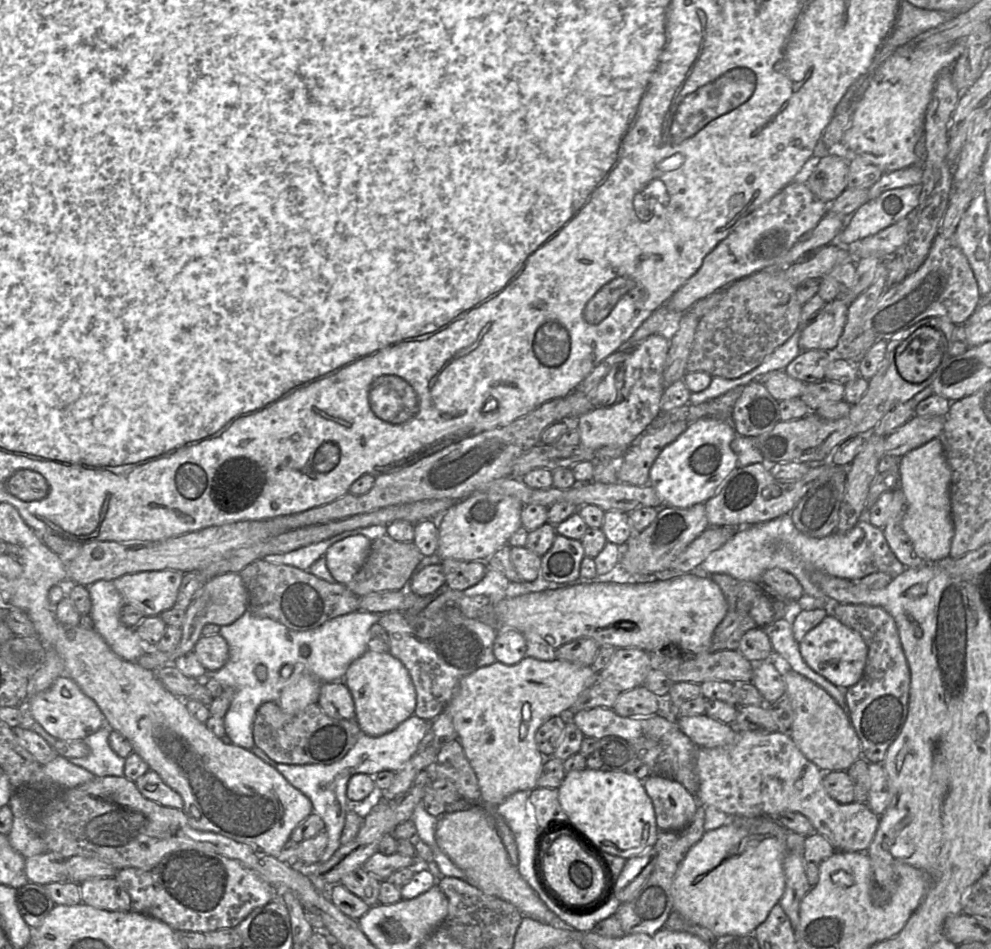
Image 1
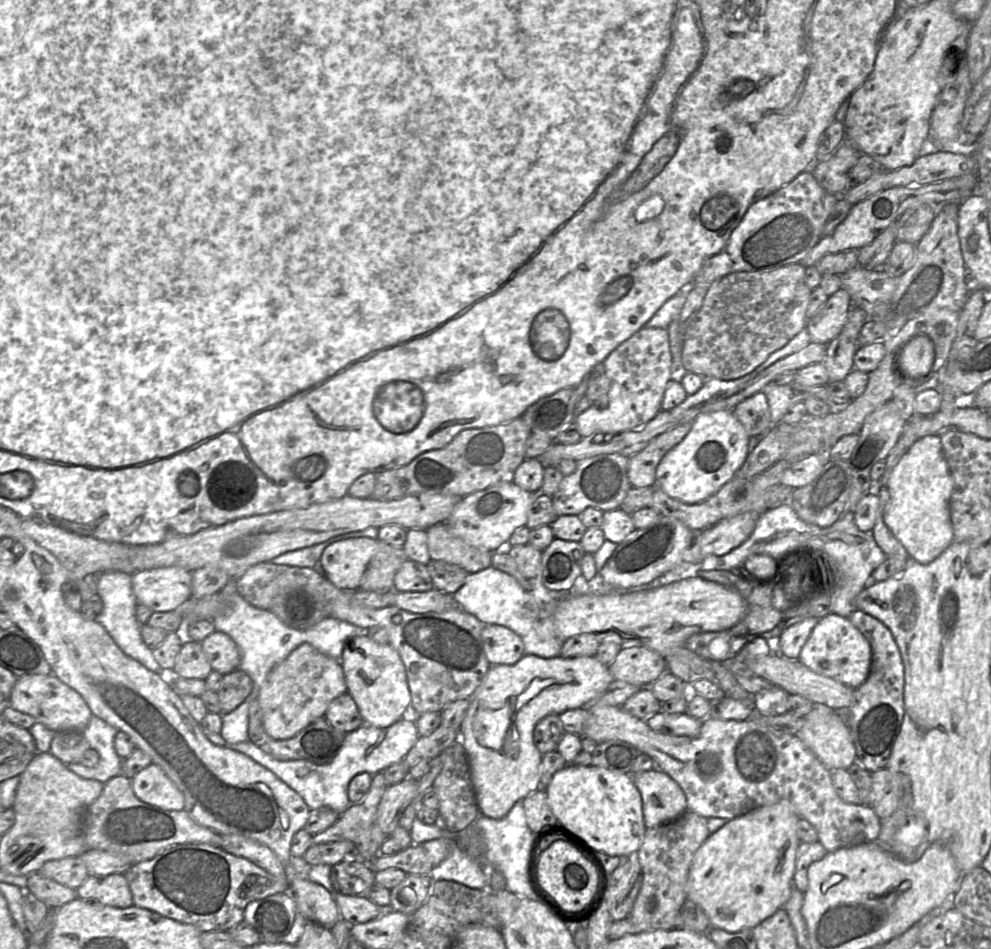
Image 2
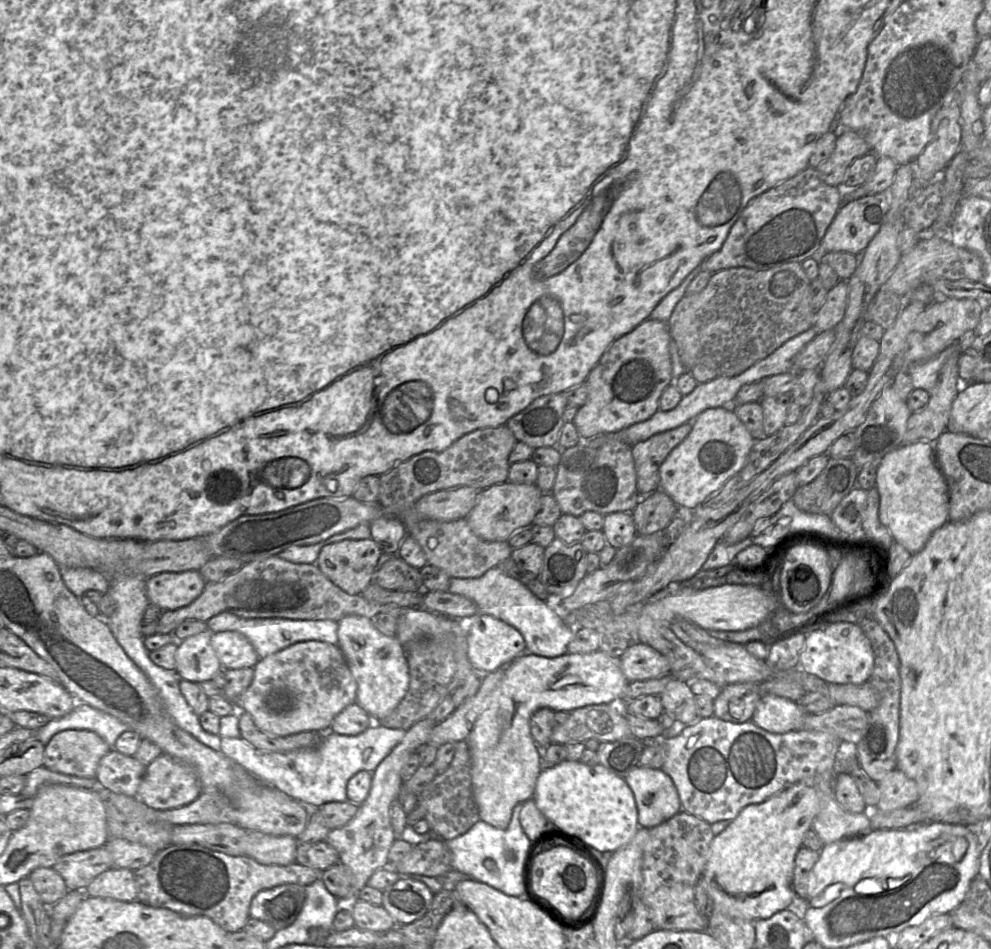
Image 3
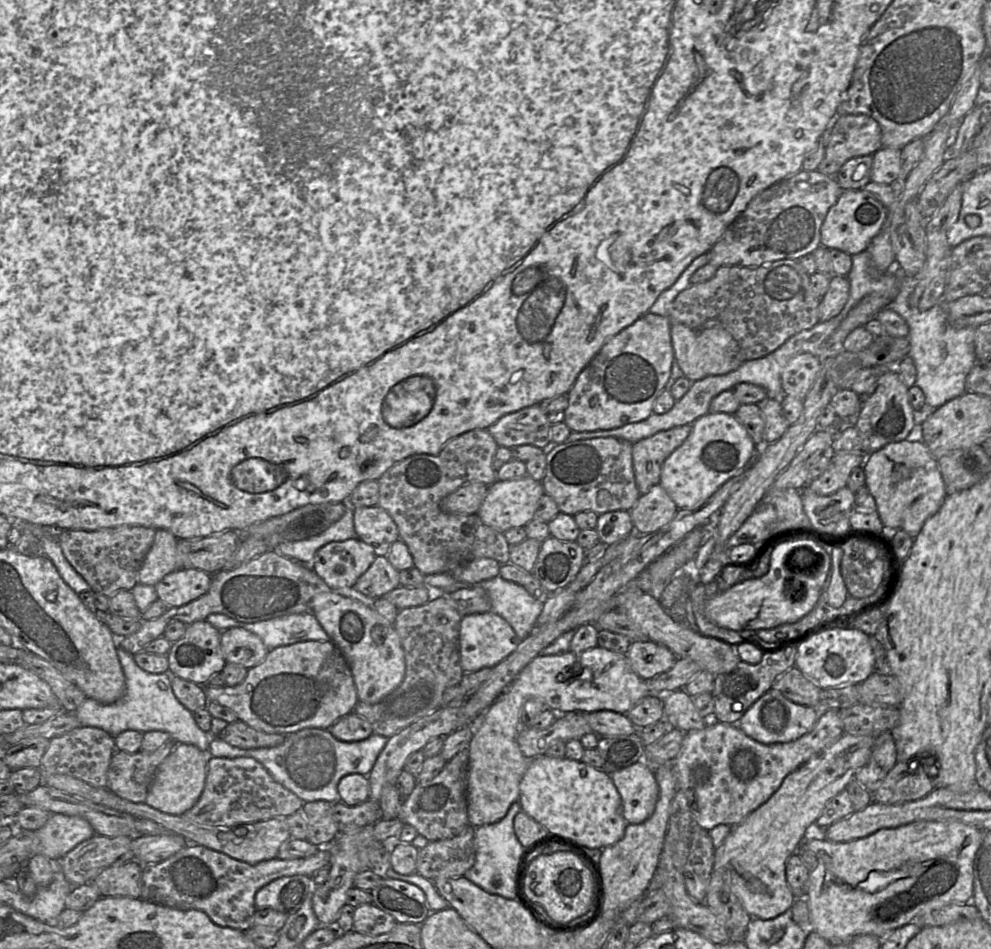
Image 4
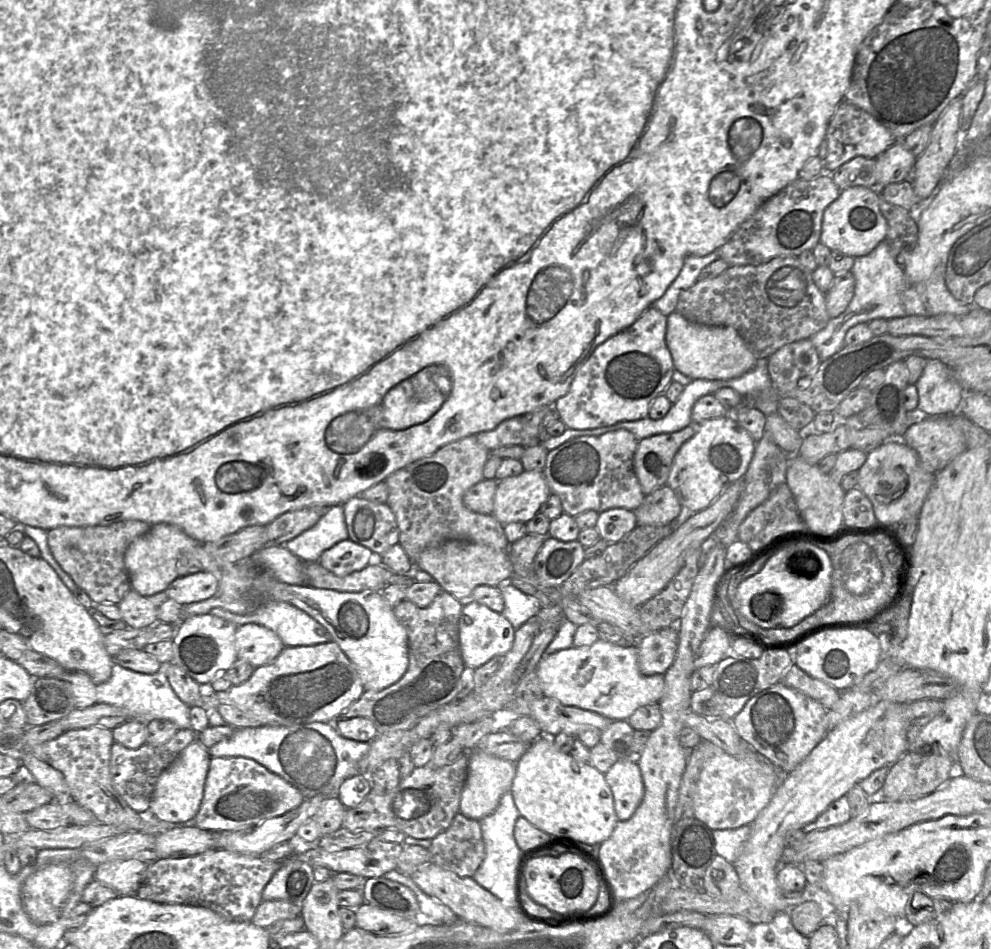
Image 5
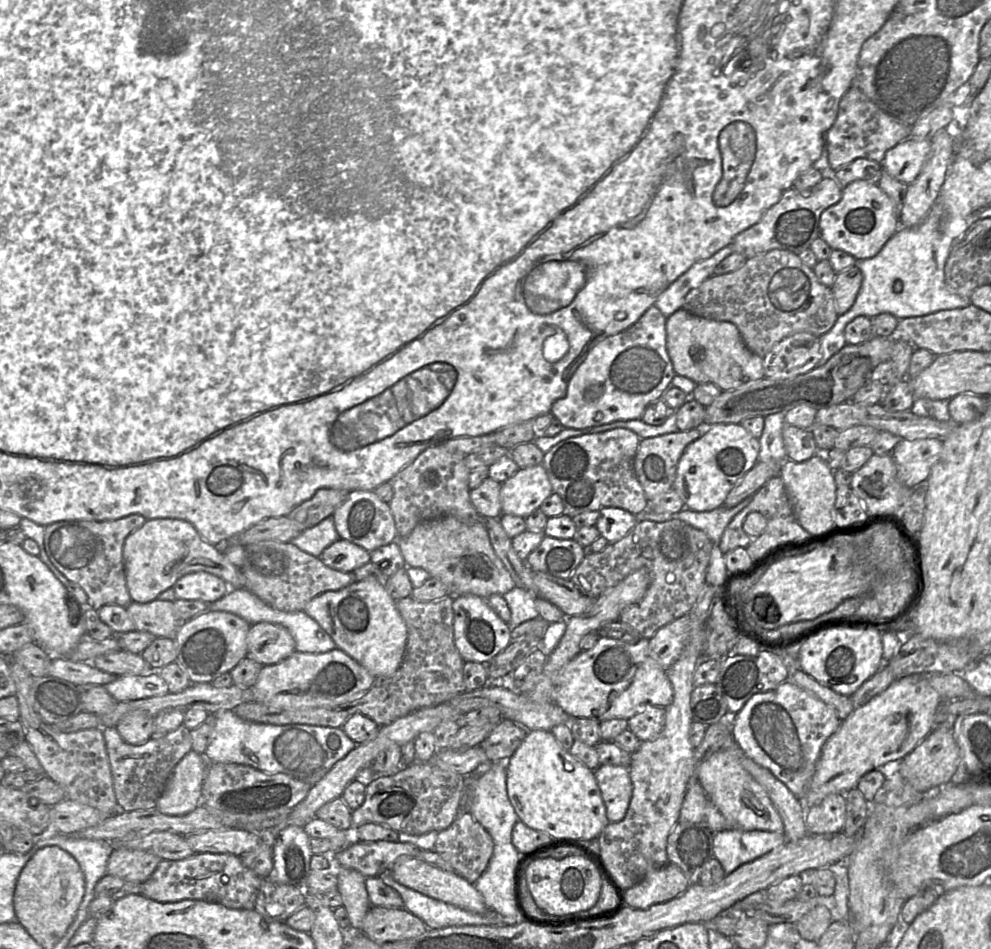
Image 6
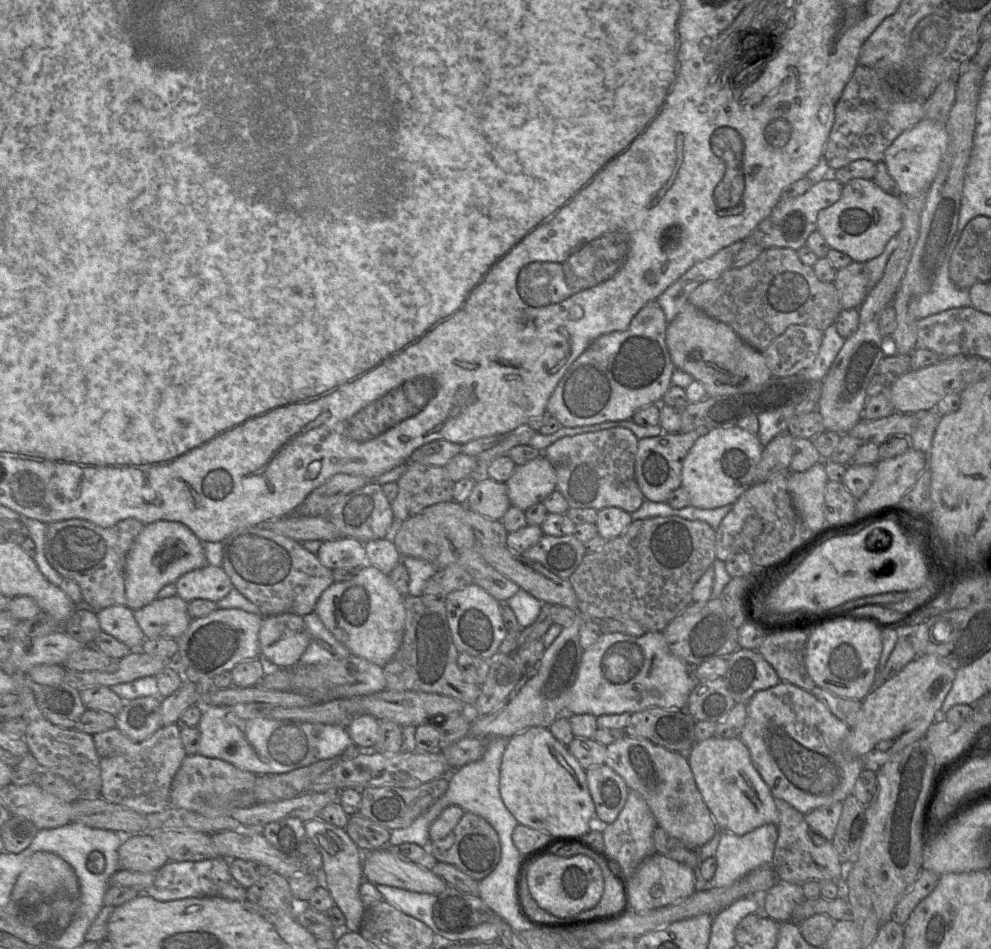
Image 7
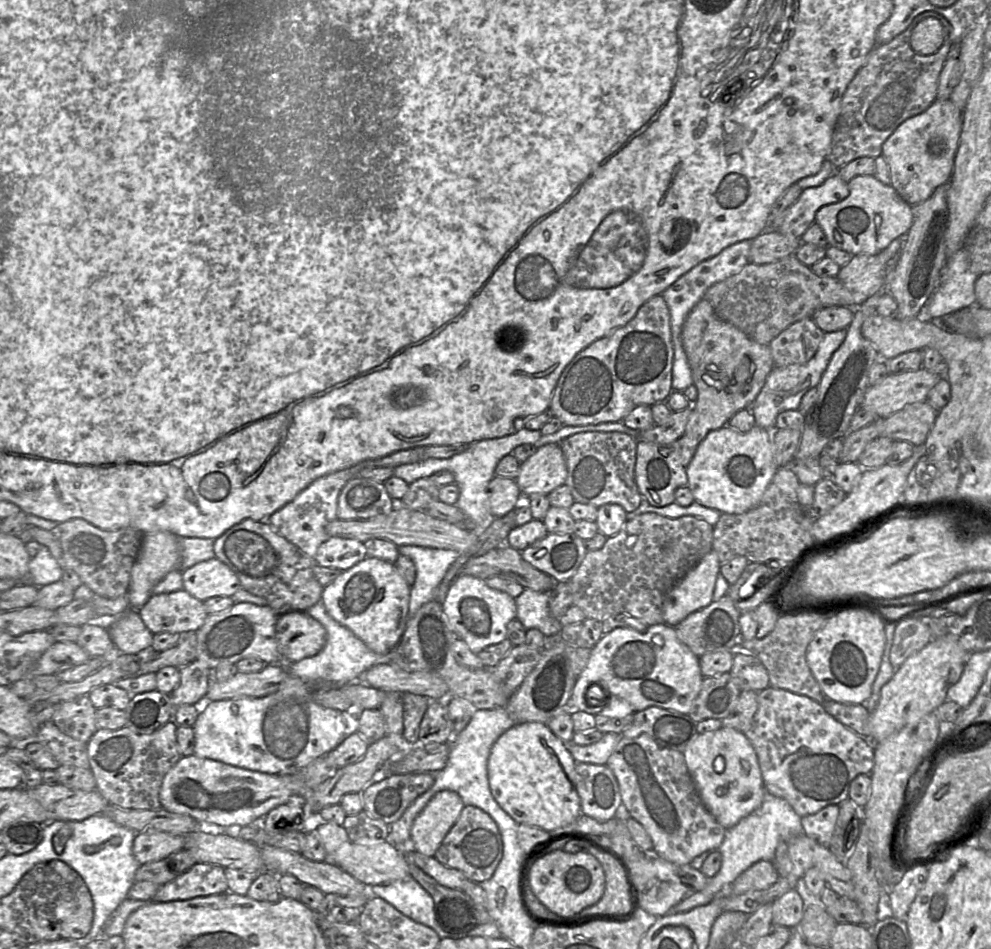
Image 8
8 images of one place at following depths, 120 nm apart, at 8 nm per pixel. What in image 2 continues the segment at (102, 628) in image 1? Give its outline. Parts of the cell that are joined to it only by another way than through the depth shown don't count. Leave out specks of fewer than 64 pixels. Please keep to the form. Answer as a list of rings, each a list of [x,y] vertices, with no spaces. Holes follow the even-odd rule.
[[[107,571],[98,575],[95,583],[97,594],[102,598],[104,609],[97,615],[97,622],[101,624],[113,638],[119,648],[129,657],[137,660],[150,671],[159,674],[161,677],[173,678],[169,671],[163,671],[153,657],[153,651],[142,639],[142,625],[136,618],[136,606],[138,601],[132,589],[132,576],[118,571]]]

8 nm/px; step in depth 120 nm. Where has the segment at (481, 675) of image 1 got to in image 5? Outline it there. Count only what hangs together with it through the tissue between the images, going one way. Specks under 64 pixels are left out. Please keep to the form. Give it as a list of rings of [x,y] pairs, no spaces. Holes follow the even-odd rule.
[[[597,640],[589,647],[572,646],[546,655],[539,662],[536,672],[544,696],[557,700],[565,706],[596,712],[613,721],[628,720],[639,707],[659,703],[665,691],[663,675],[645,676],[641,674],[638,667],[637,647],[623,648],[603,640]],[[469,751],[468,774],[462,791],[460,813],[469,819],[480,821],[498,807],[501,797],[511,791],[516,775],[516,762],[497,758],[483,751]]]

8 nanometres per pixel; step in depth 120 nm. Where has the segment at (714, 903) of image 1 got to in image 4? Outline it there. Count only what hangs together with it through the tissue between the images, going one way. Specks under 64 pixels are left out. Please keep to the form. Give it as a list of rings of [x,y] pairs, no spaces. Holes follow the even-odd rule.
[[[844,733],[834,744],[813,755],[806,763],[788,774],[779,789],[736,825],[723,844],[715,849],[713,869],[721,873],[751,918],[775,918],[792,906],[795,896],[786,880],[786,861],[797,852],[805,838],[813,832],[815,823],[827,803],[845,790],[856,772],[867,764],[875,737]]]

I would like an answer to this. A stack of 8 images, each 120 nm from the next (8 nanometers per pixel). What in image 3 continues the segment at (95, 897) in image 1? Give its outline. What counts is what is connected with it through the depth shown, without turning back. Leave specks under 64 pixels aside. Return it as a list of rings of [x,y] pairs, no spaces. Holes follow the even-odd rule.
[[[110,868],[95,877],[84,889],[86,897],[133,902],[137,900],[134,871]]]

